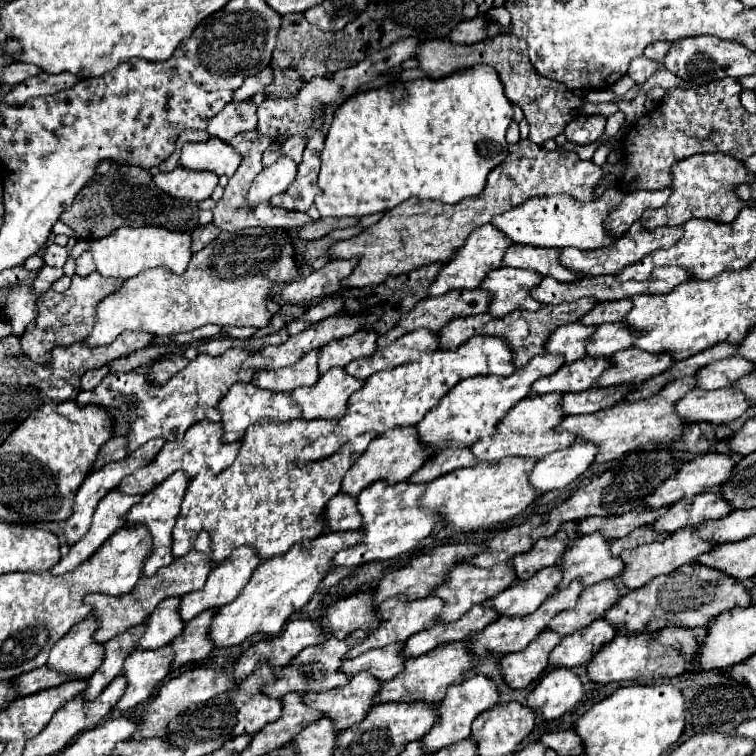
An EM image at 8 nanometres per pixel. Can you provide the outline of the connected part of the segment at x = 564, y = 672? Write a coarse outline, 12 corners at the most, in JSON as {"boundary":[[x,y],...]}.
{"boundary":[[554,669],[524,705],[544,721],[572,711],[580,699],[580,677]]}

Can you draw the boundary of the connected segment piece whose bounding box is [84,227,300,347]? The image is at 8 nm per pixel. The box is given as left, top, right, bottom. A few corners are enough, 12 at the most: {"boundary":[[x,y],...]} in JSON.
{"boundary":[[276,227],[222,231],[182,275],[150,269],[98,303],[84,341],[262,329],[300,277]]}

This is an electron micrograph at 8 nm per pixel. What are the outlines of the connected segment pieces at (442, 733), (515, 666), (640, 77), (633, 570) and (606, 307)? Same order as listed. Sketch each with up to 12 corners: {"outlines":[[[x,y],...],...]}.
{"outlines":[[[474,675],[438,705],[424,755],[470,737],[472,721],[498,701],[492,679]],[[542,631],[524,651],[500,659],[510,689],[526,689],[548,667],[560,643]],[[636,57],[628,75],[642,85],[662,65]],[[694,527],[622,551],[620,577],[640,589],[712,549]],[[630,299],[598,303],[580,321],[584,325],[626,319]]]}

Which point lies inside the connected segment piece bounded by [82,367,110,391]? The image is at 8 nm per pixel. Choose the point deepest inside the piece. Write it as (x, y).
(91, 378)

